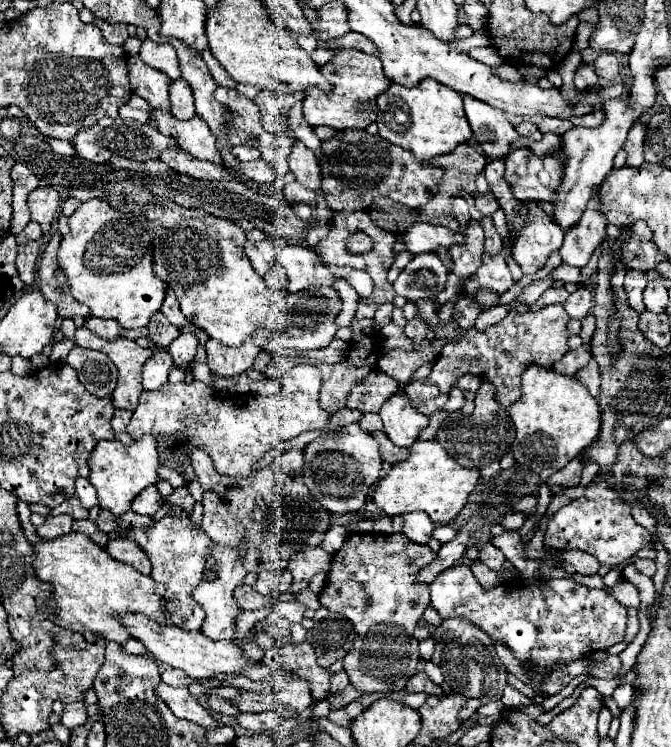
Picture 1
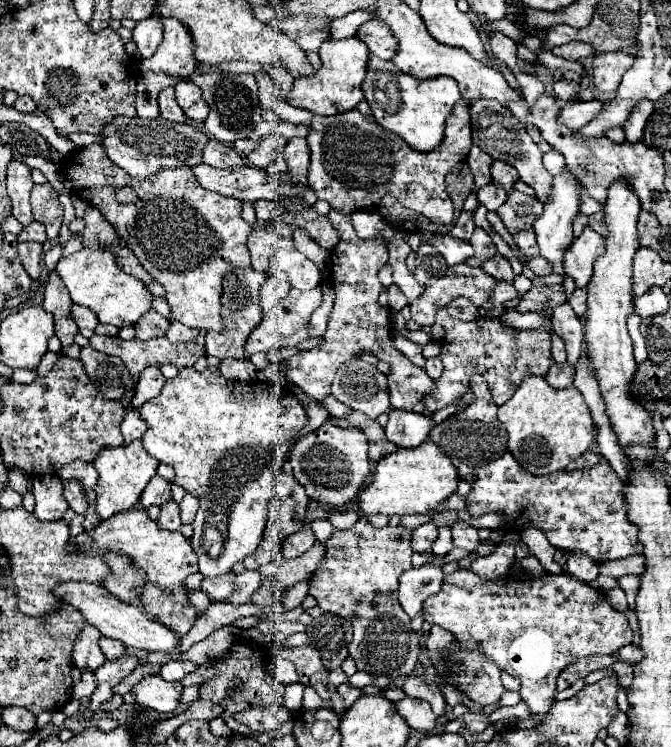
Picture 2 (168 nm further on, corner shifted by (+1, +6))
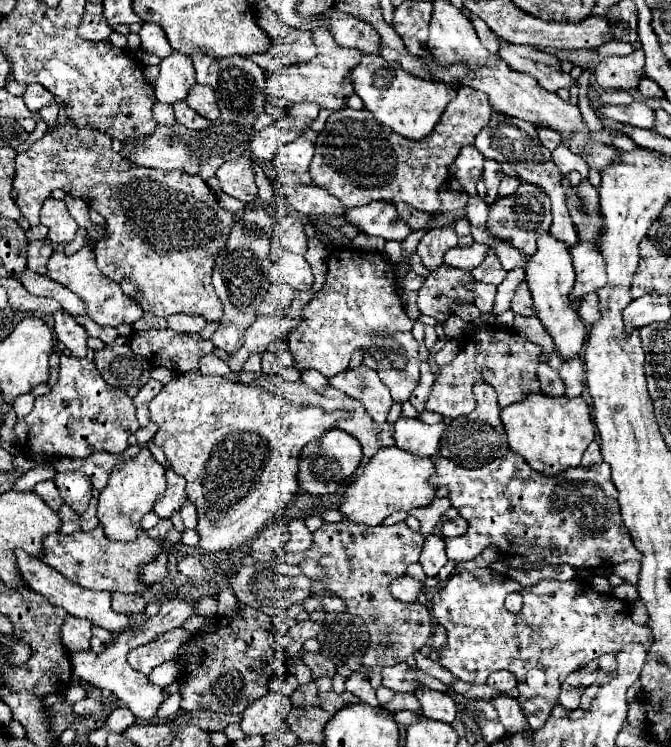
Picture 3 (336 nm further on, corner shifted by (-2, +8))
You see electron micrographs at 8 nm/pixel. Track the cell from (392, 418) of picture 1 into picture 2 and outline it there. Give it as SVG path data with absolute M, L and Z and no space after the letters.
M388 410L388 424L386 424L386 438L400 448L414 448L420 446L428 432L432 430L432 418L412 412L412 410Z

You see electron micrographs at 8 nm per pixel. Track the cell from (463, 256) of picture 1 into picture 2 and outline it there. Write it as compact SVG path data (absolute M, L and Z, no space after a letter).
M474 228L470 244L474 248L474 256L464 262L466 266L480 266L480 262L484 262L484 258L490 258L492 254L496 254L496 246L494 246L492 238L482 228Z

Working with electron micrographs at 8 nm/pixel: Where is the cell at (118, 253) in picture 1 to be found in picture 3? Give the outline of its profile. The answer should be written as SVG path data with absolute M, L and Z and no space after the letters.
M83 248L77 254L69 256L67 260L49 260L47 264L47 278L59 282L61 286L75 292L87 306L87 316L97 322L99 326L119 326L119 324L133 324L143 316L143 310L123 294L121 286L113 280L107 280L95 266L95 256L91 248Z

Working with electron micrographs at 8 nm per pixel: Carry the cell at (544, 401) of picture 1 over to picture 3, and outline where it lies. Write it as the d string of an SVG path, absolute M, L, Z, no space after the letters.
M541 392L531 394L527 400L503 408L501 420L509 438L509 448L523 456L533 470L543 472L545 476L557 476L567 468L579 466L585 448L595 438L591 410L581 396L551 398Z

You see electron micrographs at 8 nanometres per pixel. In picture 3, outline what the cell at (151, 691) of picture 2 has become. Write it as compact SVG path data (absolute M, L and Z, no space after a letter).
M171 600L171 602L165 602L161 604L159 608L159 614L149 618L143 626L137 626L137 628L129 628L125 632L119 632L115 636L115 640L105 646L103 652L93 652L91 648L89 650L81 650L81 652L73 652L69 656L69 662L71 662L71 672L75 676L79 676L81 680L85 680L89 686L97 688L97 690L109 690L113 692L119 700L123 700L127 704L127 708L139 718L139 720L149 720L155 716L157 708L161 706L161 702L165 700L165 694L163 694L163 688L161 686L155 686L151 684L143 674L131 670L131 666L127 666L127 654L129 650L137 648L139 646L149 644L153 642L159 634L171 630L171 628L177 628L181 626L181 620L193 616L193 604L187 602L187 600Z

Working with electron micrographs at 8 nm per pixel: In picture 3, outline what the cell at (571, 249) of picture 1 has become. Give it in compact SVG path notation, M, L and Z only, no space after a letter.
M579 242L571 250L571 260L573 260L575 274L577 274L575 288L571 292L573 302L581 302L585 294L595 292L607 284L607 276L605 276L605 268L603 268L603 256L595 250L593 244Z

